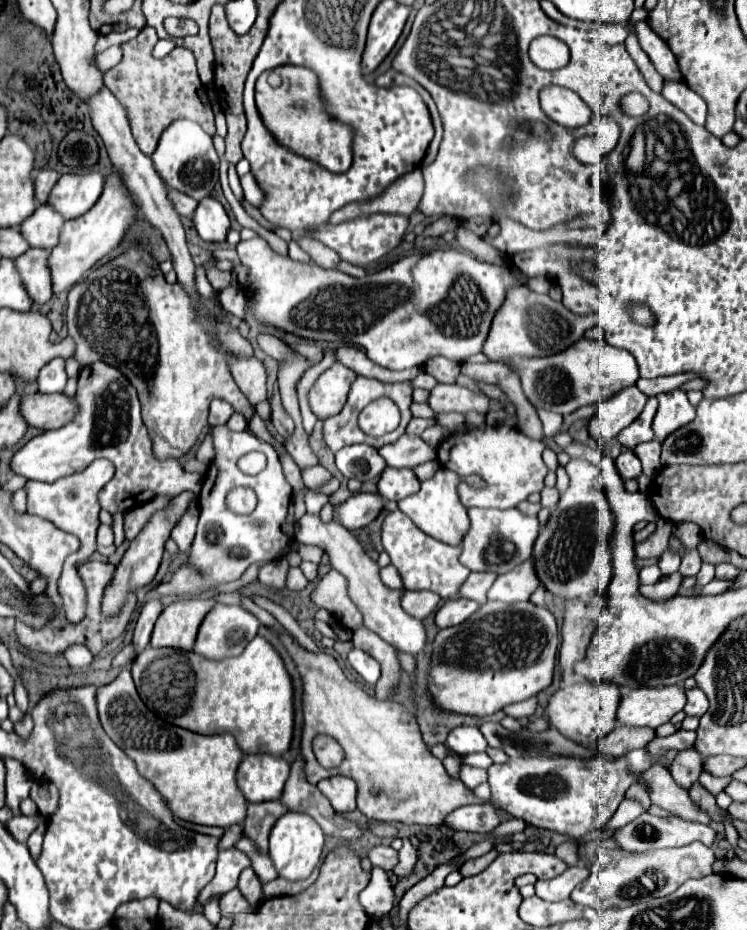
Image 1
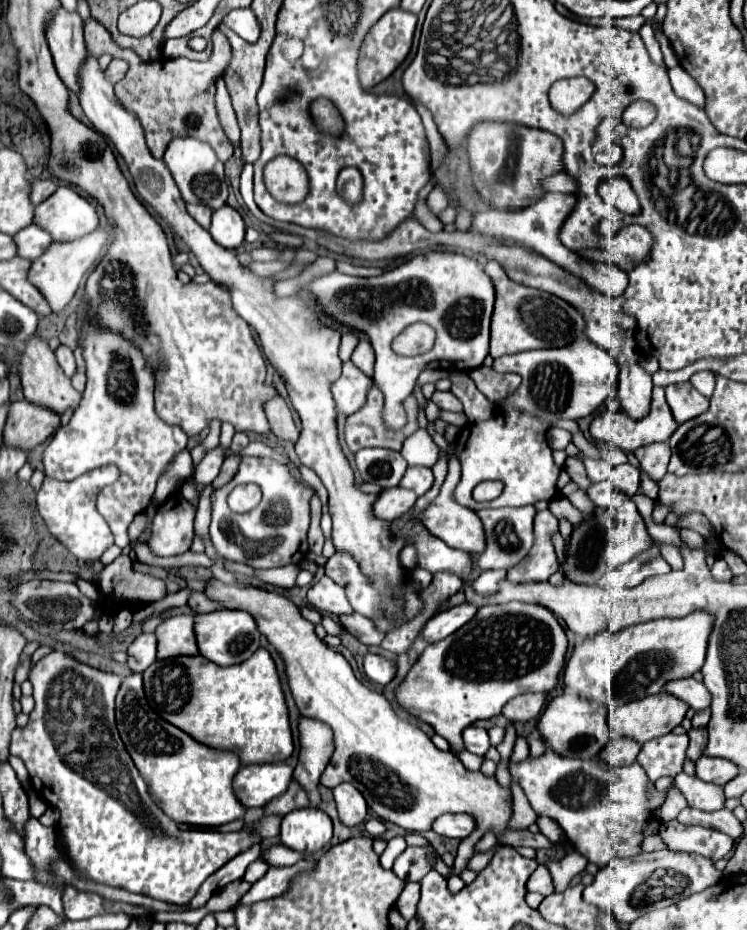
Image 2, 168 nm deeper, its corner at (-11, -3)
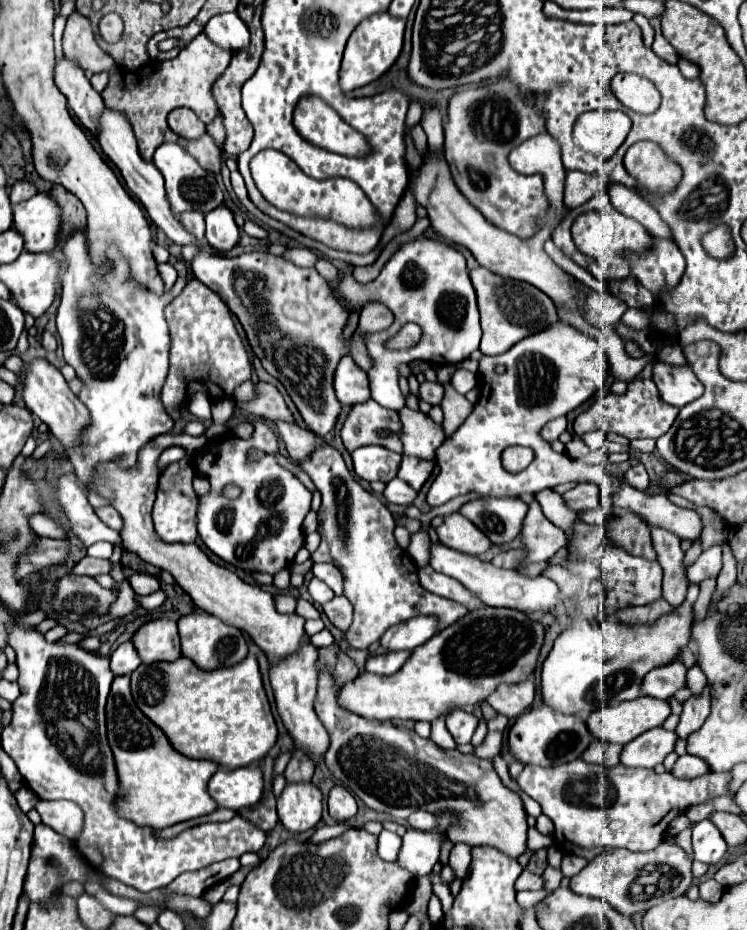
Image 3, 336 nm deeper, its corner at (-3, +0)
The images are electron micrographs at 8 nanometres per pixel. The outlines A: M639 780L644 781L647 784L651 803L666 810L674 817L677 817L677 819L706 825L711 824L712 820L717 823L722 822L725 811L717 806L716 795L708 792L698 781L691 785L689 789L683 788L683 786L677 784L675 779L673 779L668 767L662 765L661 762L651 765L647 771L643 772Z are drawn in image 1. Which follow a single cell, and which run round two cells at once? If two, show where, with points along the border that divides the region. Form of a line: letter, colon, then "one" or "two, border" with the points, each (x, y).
A: two, border (688, 789), (688, 795), (712, 819)

